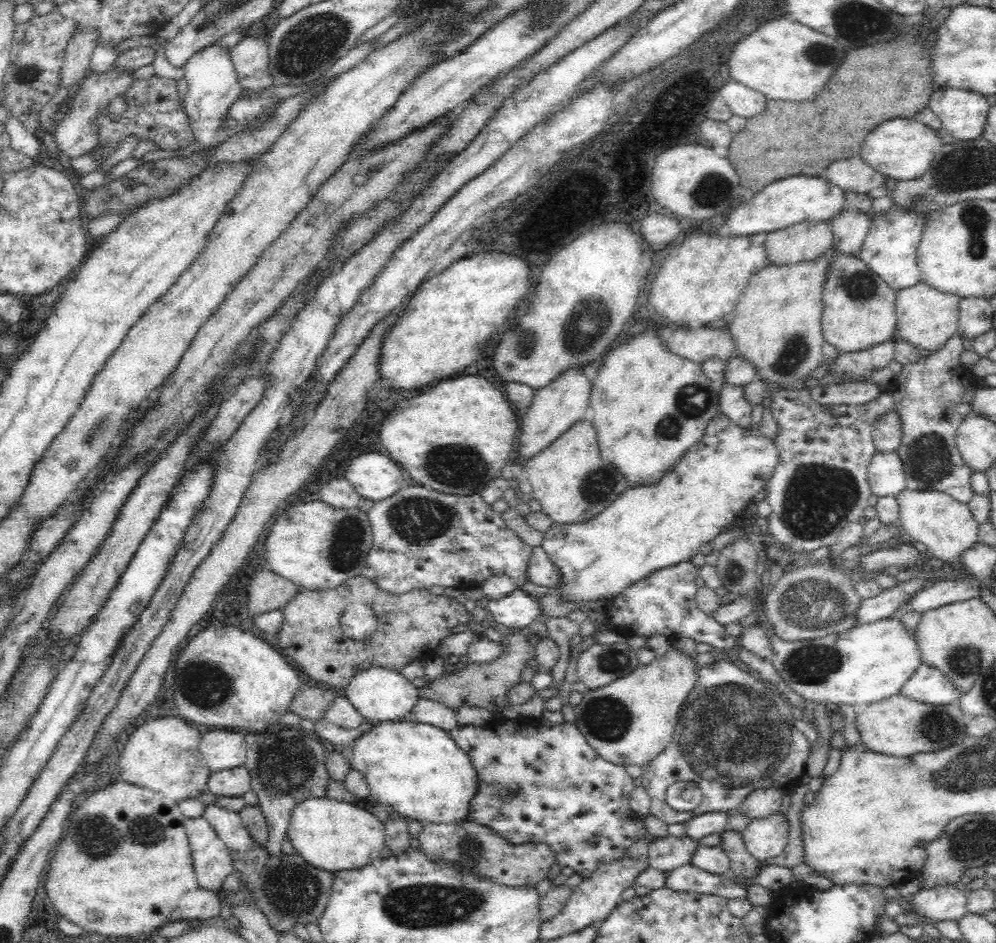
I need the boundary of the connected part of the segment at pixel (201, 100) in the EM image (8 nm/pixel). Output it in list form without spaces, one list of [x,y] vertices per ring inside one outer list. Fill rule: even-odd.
[[[219,40],[210,43],[202,50],[195,52],[182,67],[183,78],[188,84],[188,91],[183,100],[183,109],[189,118],[191,130],[208,130],[215,133],[222,126],[222,120],[229,117],[228,108],[240,98],[242,87],[238,83],[231,51],[222,49]]]

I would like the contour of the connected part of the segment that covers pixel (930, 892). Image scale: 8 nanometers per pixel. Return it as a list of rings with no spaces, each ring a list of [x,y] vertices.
[[[954,885],[920,889],[912,896],[912,909],[934,922],[959,921],[969,912],[967,891]]]

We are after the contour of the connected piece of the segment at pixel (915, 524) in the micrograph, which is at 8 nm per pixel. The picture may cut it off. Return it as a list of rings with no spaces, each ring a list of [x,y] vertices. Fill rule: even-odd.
[[[906,490],[897,494],[899,504],[898,523],[912,536],[915,542],[926,546],[927,554],[934,560],[944,561],[952,567],[959,567],[959,558],[978,538],[979,522],[974,520],[967,503],[954,500],[946,493],[935,490]]]

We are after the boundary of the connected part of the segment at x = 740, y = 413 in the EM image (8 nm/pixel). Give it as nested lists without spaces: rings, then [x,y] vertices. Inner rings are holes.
[[[744,384],[738,386],[724,385],[718,387],[719,412],[725,414],[738,426],[754,426],[752,421],[752,405],[744,397]]]

